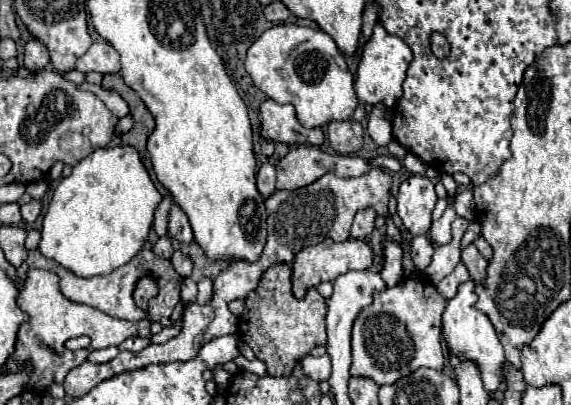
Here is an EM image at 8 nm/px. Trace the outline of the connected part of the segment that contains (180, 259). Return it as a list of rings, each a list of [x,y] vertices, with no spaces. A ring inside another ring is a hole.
[[[174,251],[174,255],[172,255],[172,265],[174,265],[174,269],[182,275],[182,277],[190,277],[190,273],[192,273],[192,261],[190,261],[190,257],[184,253],[184,251]]]

